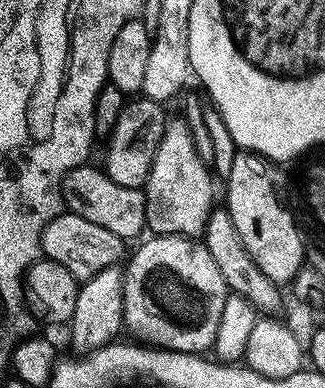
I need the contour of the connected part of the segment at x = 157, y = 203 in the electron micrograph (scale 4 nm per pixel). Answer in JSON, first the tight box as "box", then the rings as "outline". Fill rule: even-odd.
{"box":[143,117,214,236],"outline":[[[182,117],[171,118],[143,188],[147,230],[155,236],[199,236],[205,230],[214,209],[214,185],[211,178],[211,170],[195,147],[187,122]]]}

